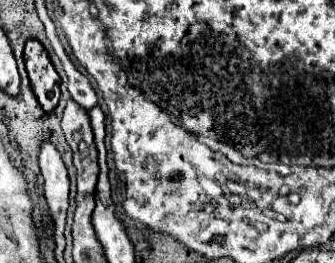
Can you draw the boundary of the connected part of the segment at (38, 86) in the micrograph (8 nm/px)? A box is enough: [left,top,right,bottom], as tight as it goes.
[25,39,61,113]

